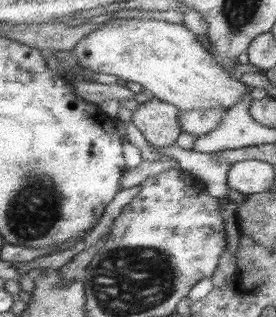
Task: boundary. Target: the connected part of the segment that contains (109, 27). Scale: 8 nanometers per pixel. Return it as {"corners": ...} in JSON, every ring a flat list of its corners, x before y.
{"corners":[[111,18,102,29,92,32,74,50,82,67,94,72,113,74,125,81,138,82,143,90,164,102,174,104,180,110,200,110,200,108,224,108,236,106,248,92,247,84,238,76,226,71,222,63,216,61,210,50,198,40,198,36,184,24,137,18]]}

